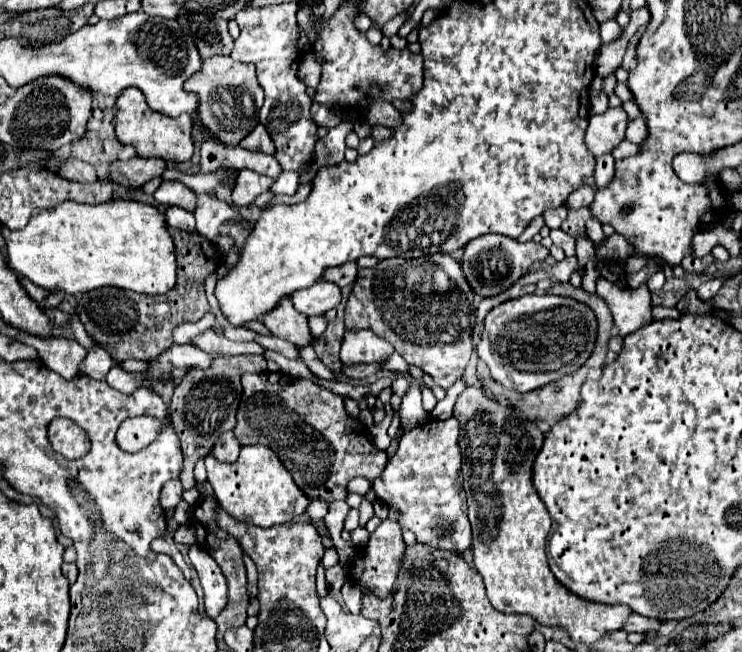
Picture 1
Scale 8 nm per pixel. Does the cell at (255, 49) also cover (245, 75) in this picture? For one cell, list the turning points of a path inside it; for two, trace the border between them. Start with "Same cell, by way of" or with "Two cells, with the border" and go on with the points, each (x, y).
Two cells, with the border (230, 57), (235, 61), (252, 63), (255, 66), (258, 82), (265, 92), (265, 100), (259, 113), (259, 123)

